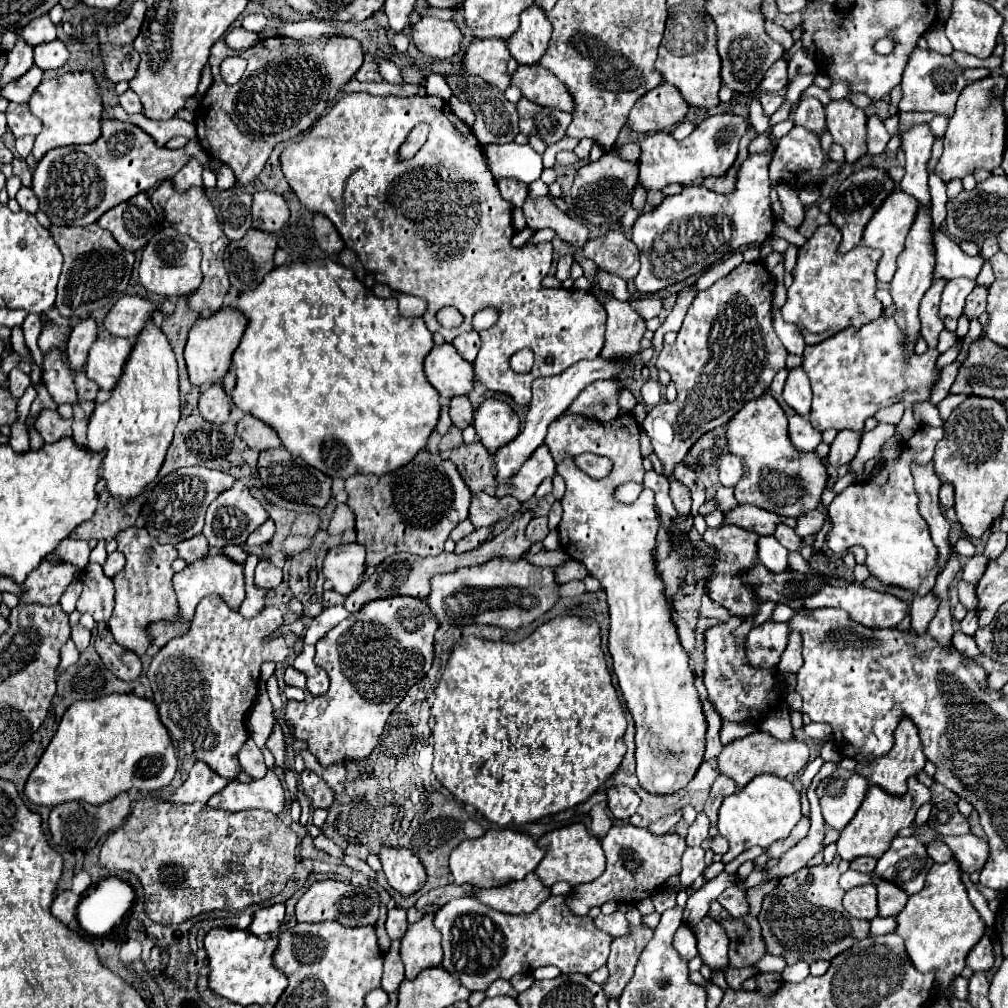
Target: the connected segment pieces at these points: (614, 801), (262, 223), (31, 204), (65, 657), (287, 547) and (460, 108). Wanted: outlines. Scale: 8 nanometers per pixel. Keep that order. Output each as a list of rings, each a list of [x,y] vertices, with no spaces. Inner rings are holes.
[[[613,786],[607,790],[607,806],[617,820],[627,820],[639,806],[639,796],[627,786]]]
[[[255,192],[253,194],[253,228],[263,232],[279,232],[289,220],[289,208],[281,194]]]
[[[21,188],[19,192],[17,192],[17,202],[19,202],[19,206],[25,210],[25,212],[31,212],[31,214],[35,214],[37,210],[39,210],[39,200],[37,200],[37,196],[35,196],[35,192],[31,190],[31,188]]]
[[[67,640],[65,646],[61,648],[61,664],[59,664],[59,668],[61,668],[61,670],[69,668],[71,664],[77,662],[77,658],[79,658],[79,650],[75,648],[73,640]]]
[[[287,536],[283,542],[283,550],[285,552],[303,552],[307,548],[311,548],[313,540],[309,536]]]
[[[451,98],[451,100],[449,100],[449,106],[451,106],[453,114],[455,114],[457,118],[461,118],[467,126],[473,126],[473,124],[475,124],[475,114],[473,114],[471,106],[467,106],[467,104],[459,104],[457,98]]]

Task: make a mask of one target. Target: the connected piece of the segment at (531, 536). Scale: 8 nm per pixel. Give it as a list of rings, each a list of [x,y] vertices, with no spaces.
[[[533,518],[525,530],[525,536],[529,542],[541,542],[545,536],[549,534],[549,528],[547,528],[547,518]]]

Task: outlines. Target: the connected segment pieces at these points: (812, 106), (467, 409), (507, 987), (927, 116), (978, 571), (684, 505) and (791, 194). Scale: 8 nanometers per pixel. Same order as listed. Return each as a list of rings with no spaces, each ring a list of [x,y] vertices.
[[[803,98],[797,104],[797,110],[793,114],[793,122],[799,126],[805,126],[821,136],[825,126],[825,108],[817,98]]]
[[[455,396],[451,400],[451,406],[449,406],[449,414],[451,414],[451,420],[457,428],[467,428],[473,424],[473,404],[469,402],[467,396]]]
[[[497,980],[497,982],[493,982],[493,986],[489,986],[489,990],[487,990],[487,996],[501,996],[501,994],[511,996],[511,998],[517,998],[517,996],[519,996],[519,992],[513,990],[513,986],[511,986],[507,980]]]
[[[901,112],[899,114],[899,134],[907,132],[909,126],[913,124],[928,124],[935,114],[932,112]]]
[[[979,554],[969,558],[969,562],[963,566],[963,580],[971,582],[971,584],[977,584],[979,578],[983,576],[985,568],[987,568],[987,562],[989,560],[985,556],[979,556]]]
[[[677,480],[671,482],[671,500],[673,500],[673,506],[677,508],[677,512],[681,512],[681,514],[689,514],[691,512],[689,488],[681,486],[681,482],[677,482]]]
[[[773,186],[779,194],[779,202],[783,206],[783,214],[779,216],[781,222],[785,222],[789,228],[799,228],[805,216],[805,206],[801,204],[795,190],[789,190],[787,186]]]

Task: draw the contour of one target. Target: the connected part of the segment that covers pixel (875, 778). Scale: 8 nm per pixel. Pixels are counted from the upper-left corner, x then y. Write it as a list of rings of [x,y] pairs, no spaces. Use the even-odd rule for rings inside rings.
[[[909,718],[901,720],[901,726],[897,726],[895,730],[895,746],[893,750],[887,754],[887,758],[877,758],[877,762],[857,762],[855,772],[865,776],[873,786],[883,788],[887,794],[895,794],[895,796],[903,796],[907,792],[907,780],[911,776],[917,776],[923,766],[925,766],[925,754],[921,750],[921,740],[917,734],[917,728],[913,726],[913,722],[909,722]]]

